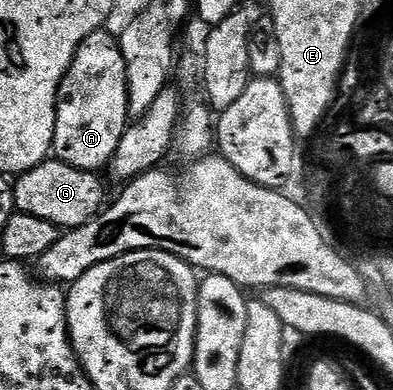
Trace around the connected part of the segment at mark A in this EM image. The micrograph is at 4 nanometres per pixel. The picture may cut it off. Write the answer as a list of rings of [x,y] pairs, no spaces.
[[[91,37],[79,47],[66,76],[58,86],[53,158],[81,171],[101,172],[122,140],[128,126],[126,66],[117,46],[106,47],[102,37]]]

